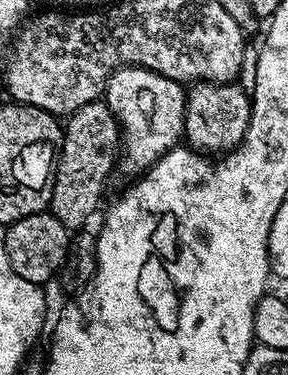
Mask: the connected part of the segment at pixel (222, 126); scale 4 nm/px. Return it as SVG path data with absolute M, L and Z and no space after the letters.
M197 81L186 90L187 111L183 131L190 148L204 155L230 153L243 144L251 122L251 98L239 83Z

